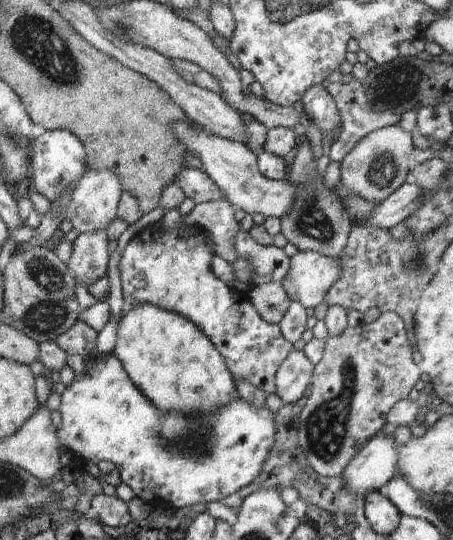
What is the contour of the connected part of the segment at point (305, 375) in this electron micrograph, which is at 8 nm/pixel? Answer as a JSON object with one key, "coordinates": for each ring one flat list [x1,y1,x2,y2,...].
{"coordinates":[[293,350,276,372,276,393,285,405,292,405,305,396,307,386,312,383,314,364,309,362,303,351]]}

